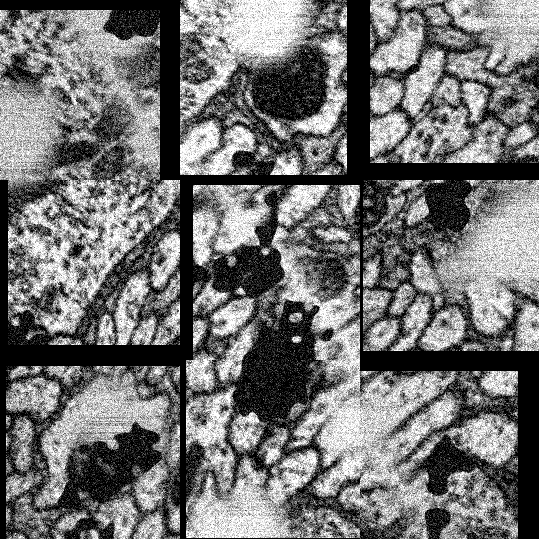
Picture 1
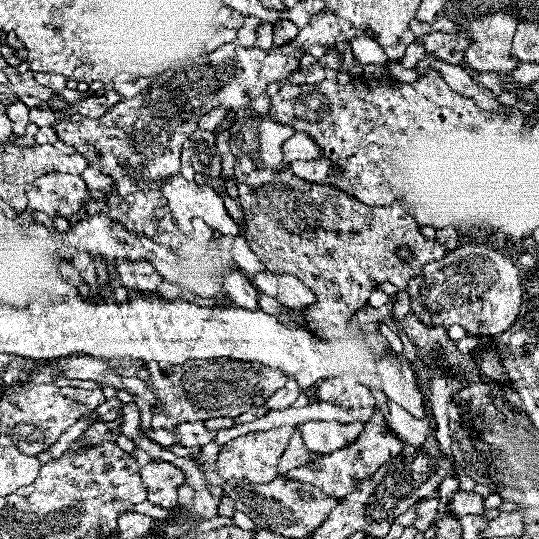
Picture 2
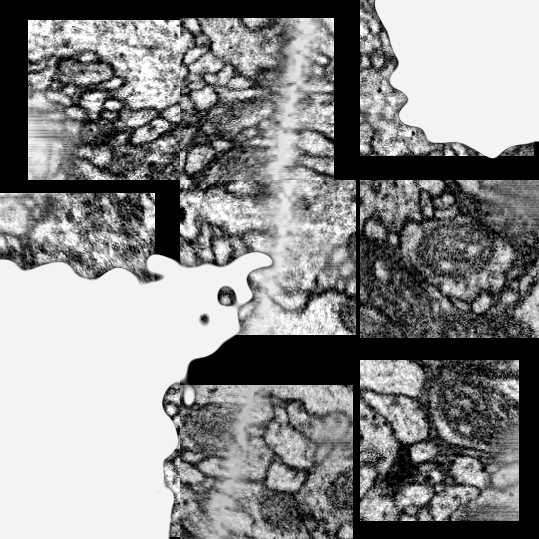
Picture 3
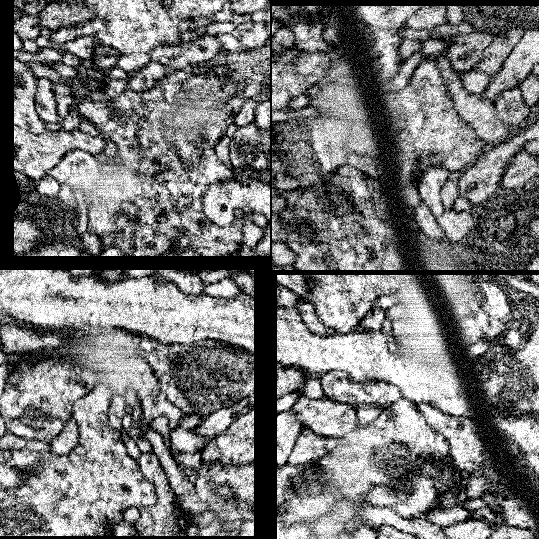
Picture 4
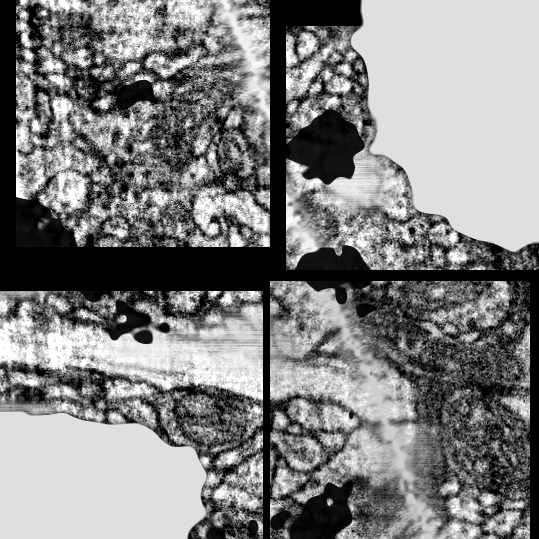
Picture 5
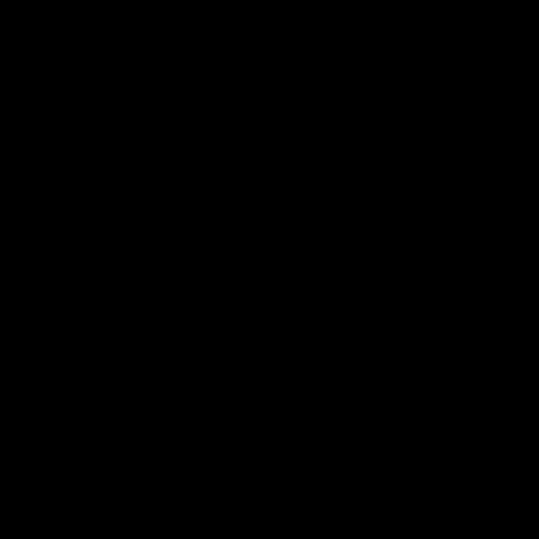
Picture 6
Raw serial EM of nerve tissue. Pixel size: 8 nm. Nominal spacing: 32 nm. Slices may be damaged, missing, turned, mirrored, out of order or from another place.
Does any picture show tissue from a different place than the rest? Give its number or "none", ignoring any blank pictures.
1

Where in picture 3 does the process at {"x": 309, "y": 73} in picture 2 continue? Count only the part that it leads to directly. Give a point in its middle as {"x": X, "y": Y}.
{"x": 317, "y": 86}

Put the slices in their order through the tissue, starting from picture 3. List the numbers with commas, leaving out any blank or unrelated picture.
3, 4, 5, 2

